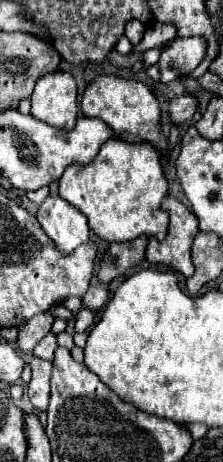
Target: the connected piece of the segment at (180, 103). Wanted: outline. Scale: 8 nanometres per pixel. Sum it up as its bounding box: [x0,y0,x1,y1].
[169,96,197,126]

